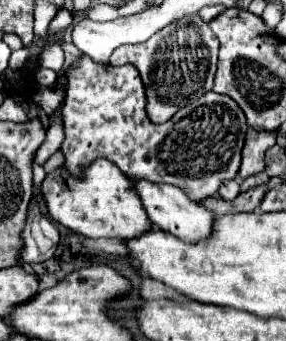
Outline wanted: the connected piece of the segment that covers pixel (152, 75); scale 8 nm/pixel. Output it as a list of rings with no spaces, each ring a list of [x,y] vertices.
[[[189,16],[171,22],[159,30],[159,34],[153,34],[147,42],[137,46],[121,46],[111,54],[111,66],[129,62],[139,70],[147,94],[147,116],[151,122],[167,122],[177,110],[189,102],[195,102],[195,98],[201,98],[213,88],[219,40],[207,22],[197,18],[199,16]]]

